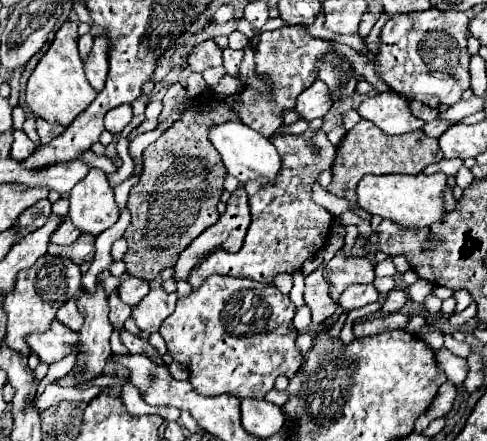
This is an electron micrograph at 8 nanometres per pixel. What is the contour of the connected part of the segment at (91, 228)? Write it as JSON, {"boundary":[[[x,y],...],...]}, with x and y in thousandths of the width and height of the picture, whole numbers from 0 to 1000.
{"boundary":[[[205,381],[181,385],[177,404],[144,431],[144,499],[164,526],[201,535],[242,499],[242,467],[222,399]]]}

